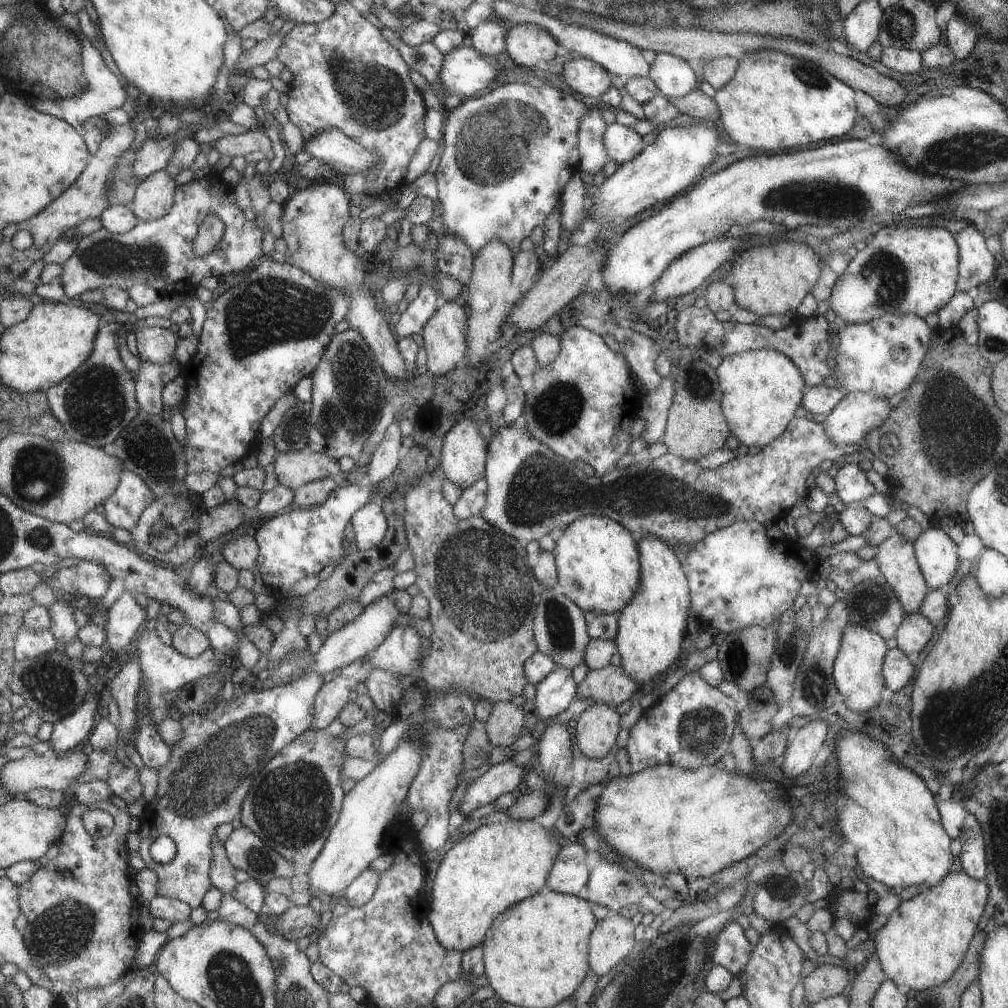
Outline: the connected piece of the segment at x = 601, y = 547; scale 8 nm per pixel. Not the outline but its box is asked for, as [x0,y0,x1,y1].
[533,514,640,613]

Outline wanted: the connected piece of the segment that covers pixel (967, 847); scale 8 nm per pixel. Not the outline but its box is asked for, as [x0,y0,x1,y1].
[959,814,987,880]

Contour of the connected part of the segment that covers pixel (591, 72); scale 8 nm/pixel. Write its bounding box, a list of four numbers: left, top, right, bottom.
[558,55,613,98]

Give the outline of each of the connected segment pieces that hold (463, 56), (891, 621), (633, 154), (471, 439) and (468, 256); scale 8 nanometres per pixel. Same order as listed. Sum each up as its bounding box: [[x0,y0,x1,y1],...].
[[442,46,498,98],[845,576,906,641],[603,123,647,166],[441,418,489,491],[430,200,474,286]]

